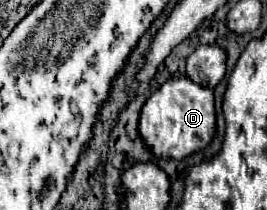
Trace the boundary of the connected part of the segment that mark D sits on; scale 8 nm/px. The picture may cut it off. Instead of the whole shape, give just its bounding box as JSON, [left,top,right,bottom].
[139,77,215,159]

